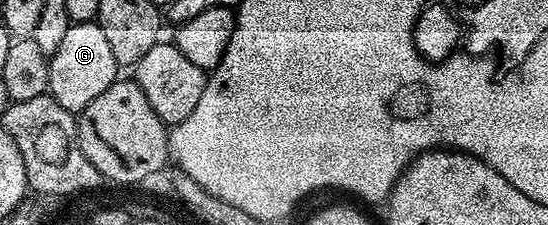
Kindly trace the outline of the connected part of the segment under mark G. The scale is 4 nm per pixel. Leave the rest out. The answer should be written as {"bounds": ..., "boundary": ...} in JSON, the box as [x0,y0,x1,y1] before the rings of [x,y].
{"bounds":[48,22,118,114],"boundary":[[[99,22],[69,23],[62,42],[51,49],[48,69],[48,92],[58,102],[58,106],[73,114],[83,112],[90,102],[94,102],[94,98],[98,98],[98,94],[110,90],[110,86],[118,79],[118,65],[114,53],[110,51],[106,30],[102,30]]]}

